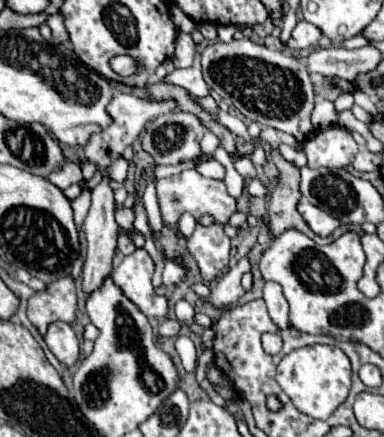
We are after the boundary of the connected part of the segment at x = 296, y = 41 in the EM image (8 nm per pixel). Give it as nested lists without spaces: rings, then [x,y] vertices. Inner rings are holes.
[[[297,20],[297,26],[293,28],[293,34],[289,38],[289,46],[293,50],[303,50],[303,48],[315,48],[319,44],[321,38],[321,30],[317,30],[317,26],[305,22],[305,20]]]

